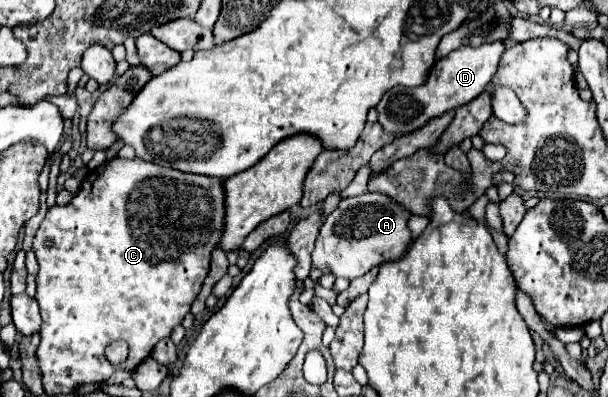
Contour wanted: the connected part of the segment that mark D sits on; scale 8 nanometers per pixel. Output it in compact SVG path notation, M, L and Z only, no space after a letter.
M497 40L491 44L481 44L477 48L461 46L455 52L449 52L445 58L437 60L437 64L431 68L425 84L421 84L417 88L397 86L397 88L391 88L389 92L385 92L385 96L377 104L379 124L387 132L407 134L411 130L425 126L425 122L431 118L441 116L447 110L455 110L461 104L467 104L469 100L477 98L487 88L493 74L497 72L497 64L499 64L499 58L503 52L505 52L503 40Z

